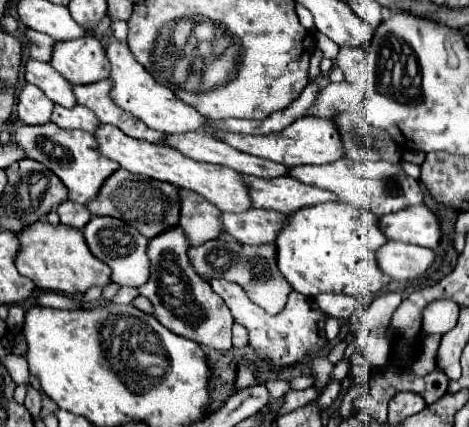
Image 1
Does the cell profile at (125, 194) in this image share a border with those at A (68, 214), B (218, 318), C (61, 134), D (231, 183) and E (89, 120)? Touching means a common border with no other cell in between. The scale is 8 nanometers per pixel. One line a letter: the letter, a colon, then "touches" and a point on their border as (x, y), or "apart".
A: touches (88, 209)
B: touches (163, 230)
C: touches (102, 184)
D: touches (149, 177)
E: apart

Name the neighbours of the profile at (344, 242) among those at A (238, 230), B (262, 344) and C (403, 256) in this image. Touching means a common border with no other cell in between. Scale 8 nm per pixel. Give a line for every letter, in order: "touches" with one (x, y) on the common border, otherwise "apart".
A: touches (279, 228)
B: touches (302, 294)
C: touches (378, 265)

